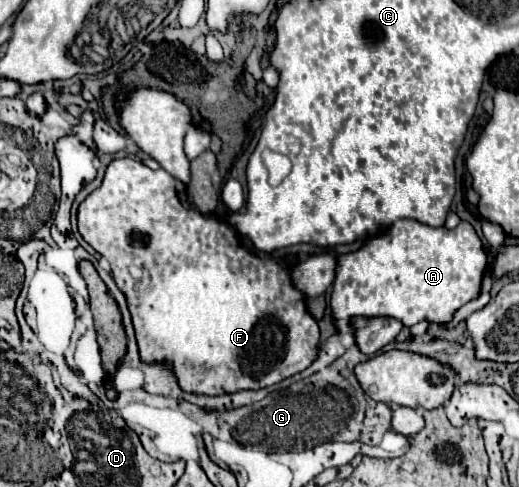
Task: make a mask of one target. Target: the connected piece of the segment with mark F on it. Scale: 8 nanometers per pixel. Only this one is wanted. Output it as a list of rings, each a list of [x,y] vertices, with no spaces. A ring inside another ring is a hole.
[[[119,158],[113,160],[107,166],[105,178],[97,190],[93,190],[79,206],[77,212],[77,224],[79,232],[85,238],[87,244],[91,244],[101,256],[107,258],[111,264],[111,274],[117,282],[117,288],[125,294],[127,306],[133,318],[135,334],[137,334],[137,344],[141,352],[141,360],[153,362],[153,360],[169,360],[173,364],[173,370],[177,372],[179,384],[185,392],[197,392],[197,394],[227,394],[227,392],[239,392],[239,390],[261,390],[267,386],[273,386],[305,368],[309,368],[319,354],[319,324],[317,320],[307,312],[305,306],[305,296],[293,286],[291,280],[291,268],[283,258],[261,258],[259,254],[247,250],[241,242],[241,236],[227,220],[215,218],[215,216],[205,216],[197,212],[189,202],[187,202],[187,188],[181,180],[173,178],[169,172],[163,168],[159,170],[149,170],[143,166],[139,160],[133,158]]]

